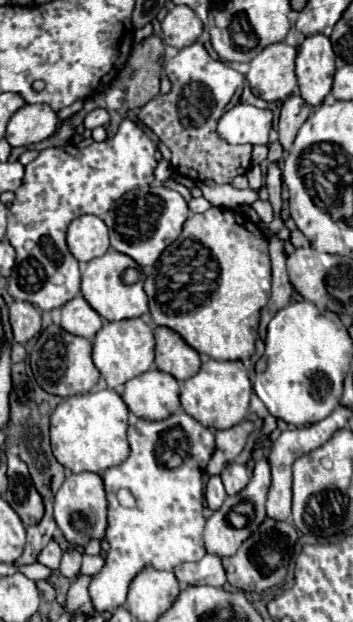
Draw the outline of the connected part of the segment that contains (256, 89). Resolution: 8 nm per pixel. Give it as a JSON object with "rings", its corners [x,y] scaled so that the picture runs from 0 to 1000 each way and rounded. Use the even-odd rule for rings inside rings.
{"rings":[[[813,69],[756,72],[711,98],[705,117],[694,121],[711,146],[756,166],[807,162],[841,137],[836,92],[841,79]]]}

